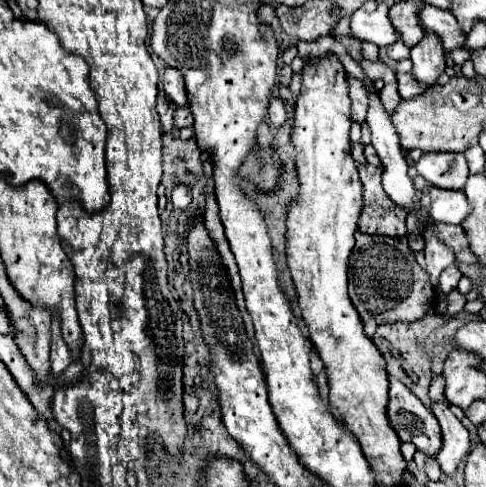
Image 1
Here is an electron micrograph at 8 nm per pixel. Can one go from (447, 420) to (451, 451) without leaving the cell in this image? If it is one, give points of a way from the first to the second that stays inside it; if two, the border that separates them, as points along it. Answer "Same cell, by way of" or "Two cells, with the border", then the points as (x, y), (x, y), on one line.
Same cell, by way of (455, 434)

